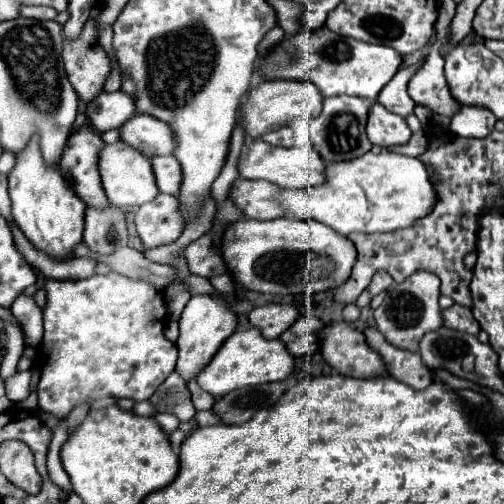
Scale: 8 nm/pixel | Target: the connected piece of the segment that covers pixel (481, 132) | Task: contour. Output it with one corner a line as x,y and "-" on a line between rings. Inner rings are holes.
462,108
450,120
450,132
460,138
482,138
494,130
496,118
486,108

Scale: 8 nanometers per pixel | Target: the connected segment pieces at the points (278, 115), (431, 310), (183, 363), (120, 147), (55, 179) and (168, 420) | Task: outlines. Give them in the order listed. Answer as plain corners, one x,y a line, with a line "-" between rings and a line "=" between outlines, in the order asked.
264,80
256,88
252,88
246,96
246,100
240,106
240,112
244,114
244,132
252,138
260,138
262,134
282,128
290,124
300,114
318,116
322,110
322,94
312,84
312,80
=
418,270
410,278
406,278
402,284
392,284
386,292
384,302
374,310
374,322
376,328
382,332
388,344
400,350
418,352
418,340
426,332
432,332
434,328
442,328
442,310
438,306
440,298
440,280
432,272
=
224,294
224,300
218,300
218,296
192,296
186,304
182,318
180,318
180,338
176,342
178,348
178,364
176,370
184,376
184,380
192,380
194,374
218,352
222,342
236,330
238,316
230,312
230,294
=
126,142
108,144
100,154
98,166
100,166
100,176
102,176
102,186
108,194
110,204
142,206
142,204
156,198
158,186
156,186
156,180
154,180
154,170
150,168
150,158
146,158
142,152
128,146
=
38,134
32,136
28,146
18,152
16,164
8,176
12,214
24,236
42,252
56,260
66,260
74,252
76,244
82,242
84,232
84,210
86,204
76,196
66,178
62,176
58,164
46,164
40,152
=
156,414
154,418
158,420
158,424
162,426
162,430
164,430
166,434
174,432
174,430
178,428
178,424
180,424
180,420
178,420
174,414

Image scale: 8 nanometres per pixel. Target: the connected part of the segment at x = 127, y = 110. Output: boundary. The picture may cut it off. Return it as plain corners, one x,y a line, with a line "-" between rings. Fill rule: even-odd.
102,92
98,98
94,98
88,104
88,110
86,110
90,124
98,132
120,128
136,112
138,110
136,110
134,98
126,96
126,92
114,92
114,94

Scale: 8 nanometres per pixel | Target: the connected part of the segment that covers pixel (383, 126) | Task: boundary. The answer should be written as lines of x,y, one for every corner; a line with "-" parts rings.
376,102
370,110
366,132
368,132
370,142
382,148
406,144
412,136
412,130
408,128
406,120
398,114
388,112
380,102

